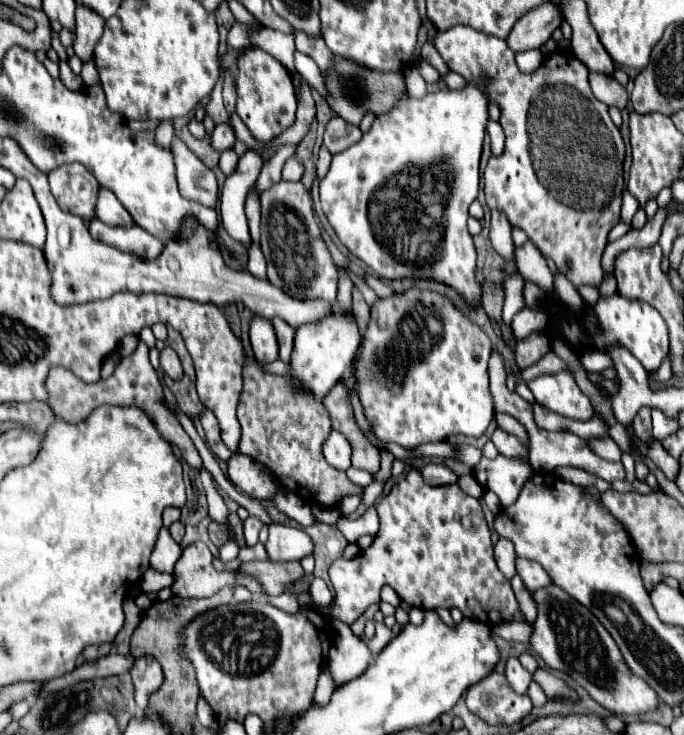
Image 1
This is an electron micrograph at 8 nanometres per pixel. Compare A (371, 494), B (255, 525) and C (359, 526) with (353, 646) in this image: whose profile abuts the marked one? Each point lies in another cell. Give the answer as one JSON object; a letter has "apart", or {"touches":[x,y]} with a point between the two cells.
{"A":"apart","B":"apart","C":"apart"}

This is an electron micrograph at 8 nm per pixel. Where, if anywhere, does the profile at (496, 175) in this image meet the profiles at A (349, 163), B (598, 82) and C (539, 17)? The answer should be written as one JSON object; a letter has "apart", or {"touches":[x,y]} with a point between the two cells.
{"A":{"touches":[481,90]},"B":{"touches":[594,94]},"C":{"touches":[508,47]}}

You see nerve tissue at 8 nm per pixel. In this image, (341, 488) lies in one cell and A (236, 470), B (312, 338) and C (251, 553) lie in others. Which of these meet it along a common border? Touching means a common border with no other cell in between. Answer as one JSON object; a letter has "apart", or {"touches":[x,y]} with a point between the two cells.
{"A":{"touches":[261,464]},"B":{"touches":[291,389]},"C":"apart"}

